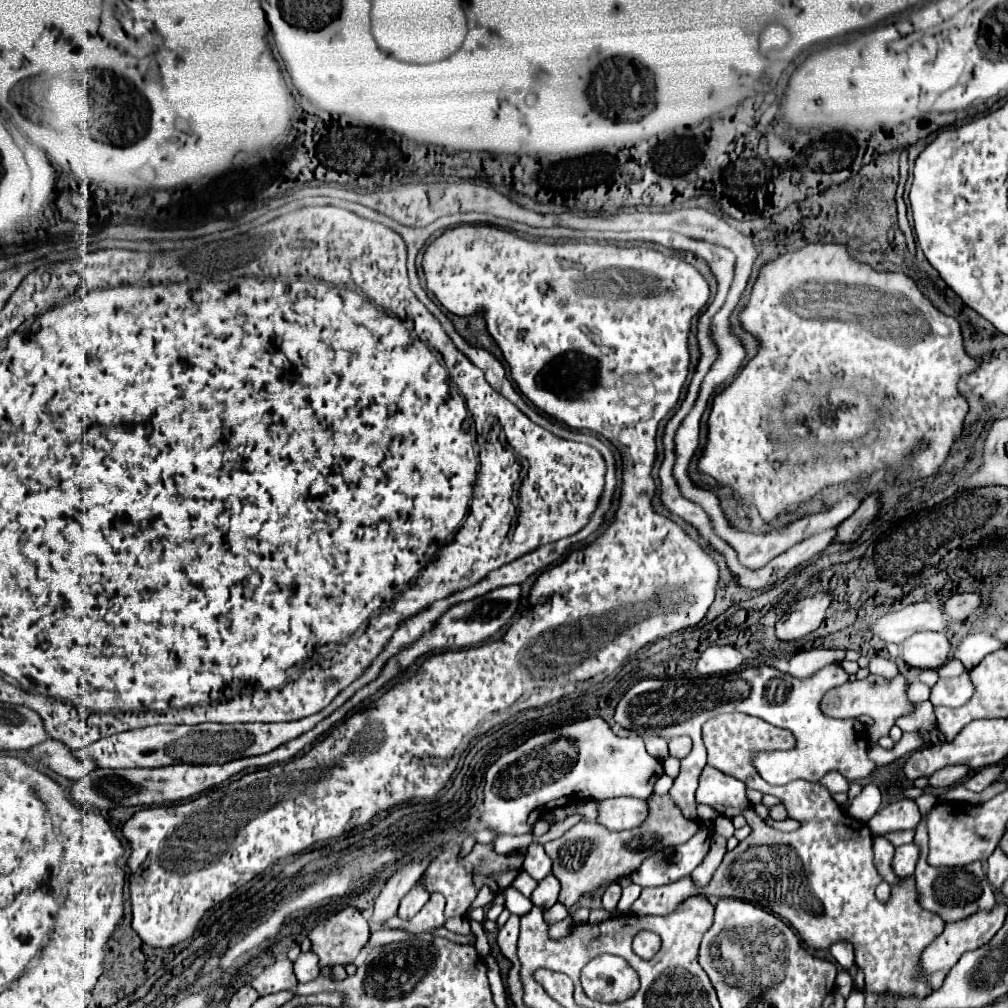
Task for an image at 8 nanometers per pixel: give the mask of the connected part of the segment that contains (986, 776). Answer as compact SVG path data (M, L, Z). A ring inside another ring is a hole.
M999 765L983 767L983 769L975 771L967 781L963 781L963 787L969 789L969 791L973 791L973 793L981 793L983 789L987 789L987 787L993 783L993 779L995 779L1001 771L1003 771L1003 767L999 767Z

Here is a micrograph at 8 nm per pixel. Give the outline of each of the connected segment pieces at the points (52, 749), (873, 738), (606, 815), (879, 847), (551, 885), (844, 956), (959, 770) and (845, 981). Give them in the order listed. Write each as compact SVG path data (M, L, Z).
M51 739L31 747L29 755L35 761L53 769L57 775L61 775L65 779L71 779L71 781L77 781L81 775L87 775L89 771L95 769L89 761L73 761L71 751L63 745L59 745L57 741L51 741Z
M869 675L867 679L863 681L847 681L845 685L841 687L835 687L831 691L825 693L823 701L821 701L821 709L825 715L831 715L831 717L839 717L839 719L847 719L847 717L861 717L861 715L867 715L871 717L874 723L869 730L867 730L868 739L870 743L877 743L879 737L889 735L893 723L903 717L903 715L909 715L915 711L915 703L911 703L907 699L907 679L903 675L887 681L883 677L877 677L877 675Z
M607 799L599 801L599 823L611 831L625 831L639 827L649 815L647 799Z
M875 837L873 851L875 851L875 867L877 867L879 875L883 877L883 881L887 881L891 887L899 885L903 879L899 875L895 875L895 871L891 869L895 847L885 837Z
M547 875L543 881L539 881L537 889L531 895L531 901L535 907L547 911L549 907L553 907L557 903L557 895L559 895L559 881L553 875Z
M837 941L831 945L831 955L835 957L835 961L847 969L847 967L853 967L855 965L855 957L853 957L853 945L847 943L847 941Z
M949 765L949 767L943 767L939 769L937 773L931 775L931 787L939 789L939 787L951 787L955 783L961 783L963 779L969 777L973 769L967 767L967 765Z
M841 971L841 973L837 975L837 981L835 981L835 985L837 985L837 991L839 991L843 997L849 997L849 993L851 993L851 987L853 987L853 977L851 977L849 973Z

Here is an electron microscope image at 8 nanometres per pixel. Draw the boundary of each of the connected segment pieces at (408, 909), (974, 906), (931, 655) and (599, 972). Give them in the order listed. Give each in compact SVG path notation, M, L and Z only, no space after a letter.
M415 885L415 887L403 897L401 907L399 907L399 917L401 917L401 919L411 919L411 917L415 917L427 901L429 901L429 893L427 893L421 885Z
M921 795L917 797L917 805L919 811L923 815L921 823L915 829L915 843L921 845L921 857L915 869L915 881L917 881L917 891L921 895L919 903L923 909L935 911L939 917L943 917L947 923L951 921L959 921L965 919L969 915L973 915L979 909L993 909L995 905L995 895L993 895L993 887L987 881L987 875L983 871L983 865L979 861L963 865L963 867L931 867L925 859L927 859L927 825L925 825L925 815L929 809L933 809L937 803L937 799L933 795Z
M915 633L915 637L901 643L901 657L917 669L939 669L951 657L951 643L945 633Z
M599 955L581 971L581 985L593 1001L623 1003L637 993L639 975L623 957Z

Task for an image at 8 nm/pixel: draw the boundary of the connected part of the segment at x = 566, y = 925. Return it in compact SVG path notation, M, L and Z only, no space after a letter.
M571 915L565 917L563 921L557 921L555 925L551 925L551 939L557 939L557 937L561 939L561 937L565 937L573 925L575 925L575 921L573 921Z

